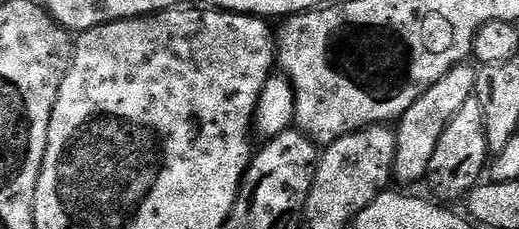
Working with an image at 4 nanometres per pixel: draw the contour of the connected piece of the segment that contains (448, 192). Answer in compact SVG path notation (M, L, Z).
M474 96L455 112L455 116L451 116L443 128L443 136L439 136L439 144L435 144L435 156L431 156L427 183L445 198L464 199L482 181L490 161L487 132L483 128L483 108L479 108L479 100Z

